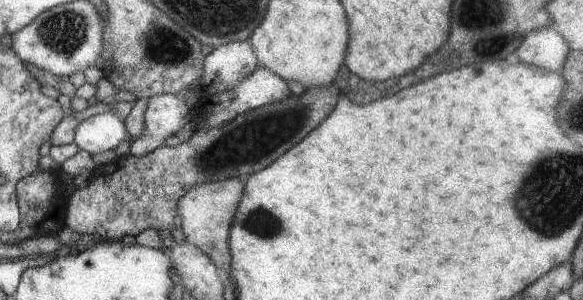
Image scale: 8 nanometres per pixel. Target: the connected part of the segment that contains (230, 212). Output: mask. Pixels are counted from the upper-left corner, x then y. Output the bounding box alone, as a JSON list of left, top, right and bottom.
[177,177,243,274]

